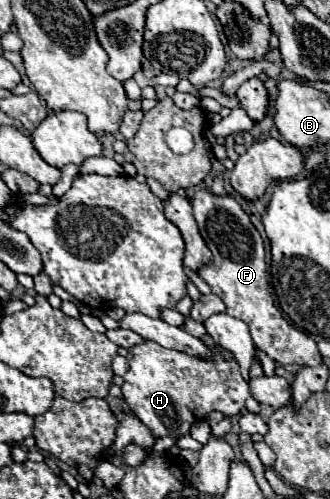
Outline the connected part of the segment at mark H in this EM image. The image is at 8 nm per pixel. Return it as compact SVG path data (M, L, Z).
M209 334L201 340L213 350L211 358L197 358L177 350L159 350L155 342L135 344L127 354L129 370L121 386L125 402L157 438L189 434L191 424L203 420L211 410L235 416L245 408L245 400L251 396L235 354L217 346Z

